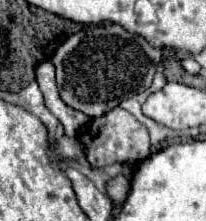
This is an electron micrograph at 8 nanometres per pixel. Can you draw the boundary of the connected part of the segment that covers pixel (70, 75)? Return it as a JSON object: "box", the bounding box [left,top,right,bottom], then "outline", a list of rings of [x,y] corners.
{"box":[51,24,163,118],"outline":[[[119,24],[87,26],[69,36],[51,60],[57,68],[57,88],[61,100],[67,106],[95,118],[119,106],[125,96],[149,88],[155,68],[163,60],[163,50],[153,48],[143,36],[129,32]]]}

